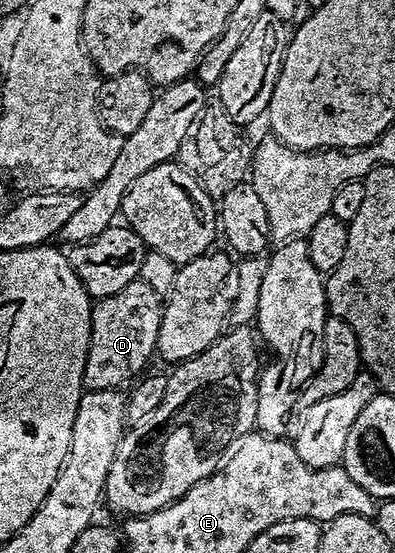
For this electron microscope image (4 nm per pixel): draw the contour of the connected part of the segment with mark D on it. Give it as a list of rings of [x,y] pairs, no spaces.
[[[140,279],[115,295],[100,298],[92,306],[87,363],[81,370],[81,380],[86,390],[101,395],[104,389],[128,386],[142,372],[140,369],[149,360],[154,360],[162,308],[162,298]]]

